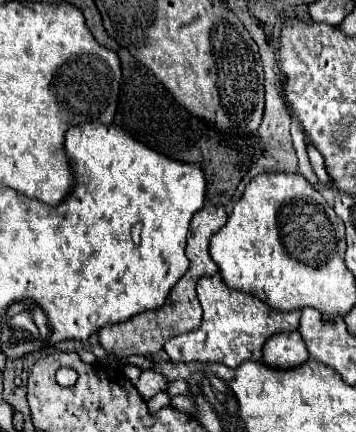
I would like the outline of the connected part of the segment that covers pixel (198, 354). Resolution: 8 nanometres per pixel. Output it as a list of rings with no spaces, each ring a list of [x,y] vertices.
[[[219,273],[201,277],[197,283],[197,295],[203,307],[201,327],[197,331],[171,337],[165,343],[165,351],[175,363],[191,363],[191,361],[223,363],[231,369],[237,369],[245,361],[261,361],[263,343],[271,335],[291,333],[297,331],[299,327],[301,311],[289,311],[289,313],[275,311],[267,303],[255,299],[249,293],[229,289]]]

